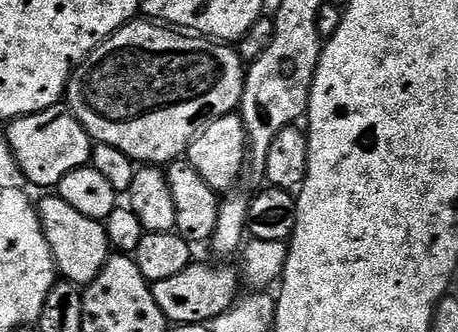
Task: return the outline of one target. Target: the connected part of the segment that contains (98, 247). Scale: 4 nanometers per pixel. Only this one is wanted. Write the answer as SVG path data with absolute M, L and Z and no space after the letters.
M58 193L44 195L47 196L43 200L38 200L37 210L45 241L49 241L49 249L53 253L56 272L68 283L92 283L113 253L106 226L100 220L85 217L85 213L73 209L73 205L69 205L69 201L65 201Z

